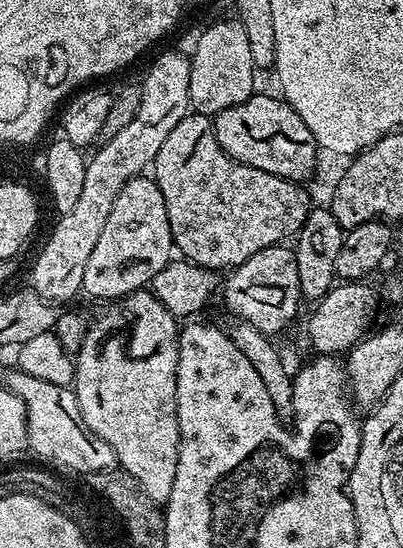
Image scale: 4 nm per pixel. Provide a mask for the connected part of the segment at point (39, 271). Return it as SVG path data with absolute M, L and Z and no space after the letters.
M174 51L156 56L154 64L147 69L146 76L140 82L140 109L136 109L136 117L128 121L128 125L124 125L124 129L120 129L116 137L105 140L94 156L89 156L80 198L70 211L61 212L57 216L58 224L51 229L42 252L34 259L29 286L40 298L48 303L61 305L65 299L82 291L84 265L88 265L88 257L100 238L104 221L108 221L112 201L116 201L120 189L129 179L139 178L145 172L142 170L145 167L147 170L153 164L156 153L160 153L160 145L164 145L164 140L168 138L168 133L172 133L172 129L180 125L180 121L190 110L189 58L185 54L177 55Z

